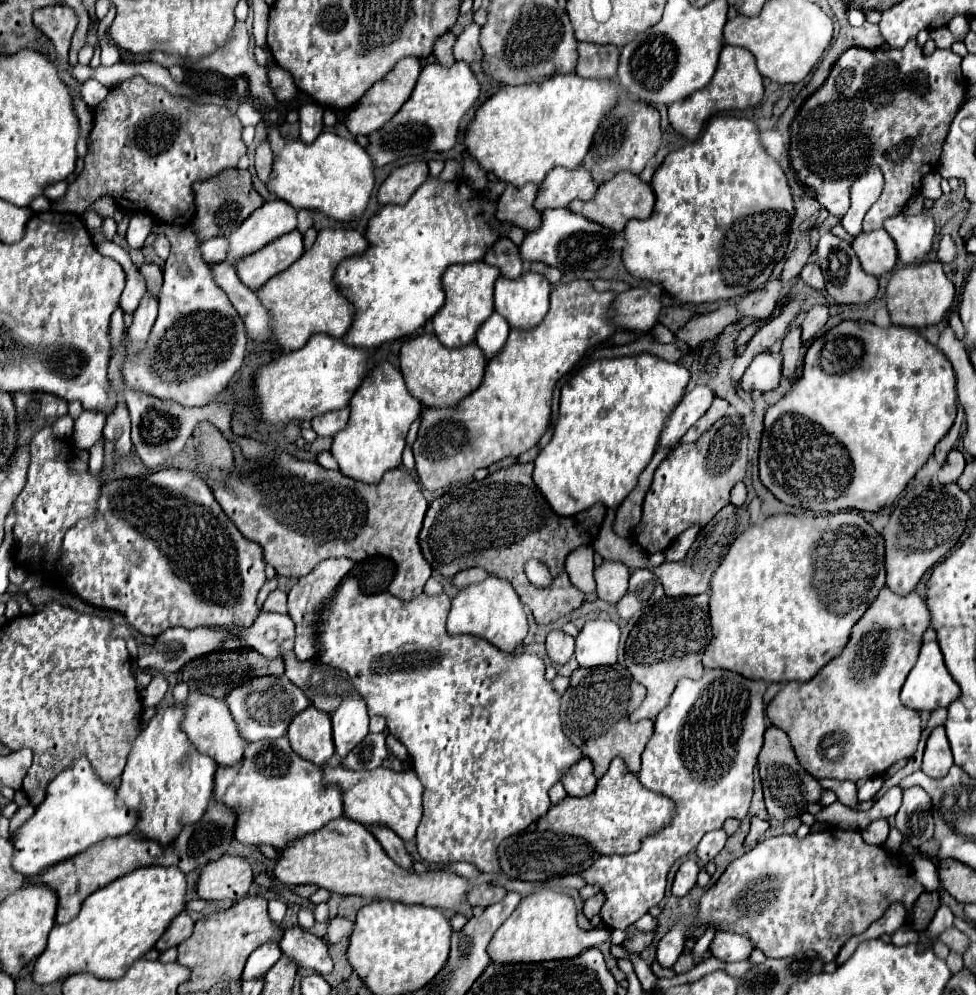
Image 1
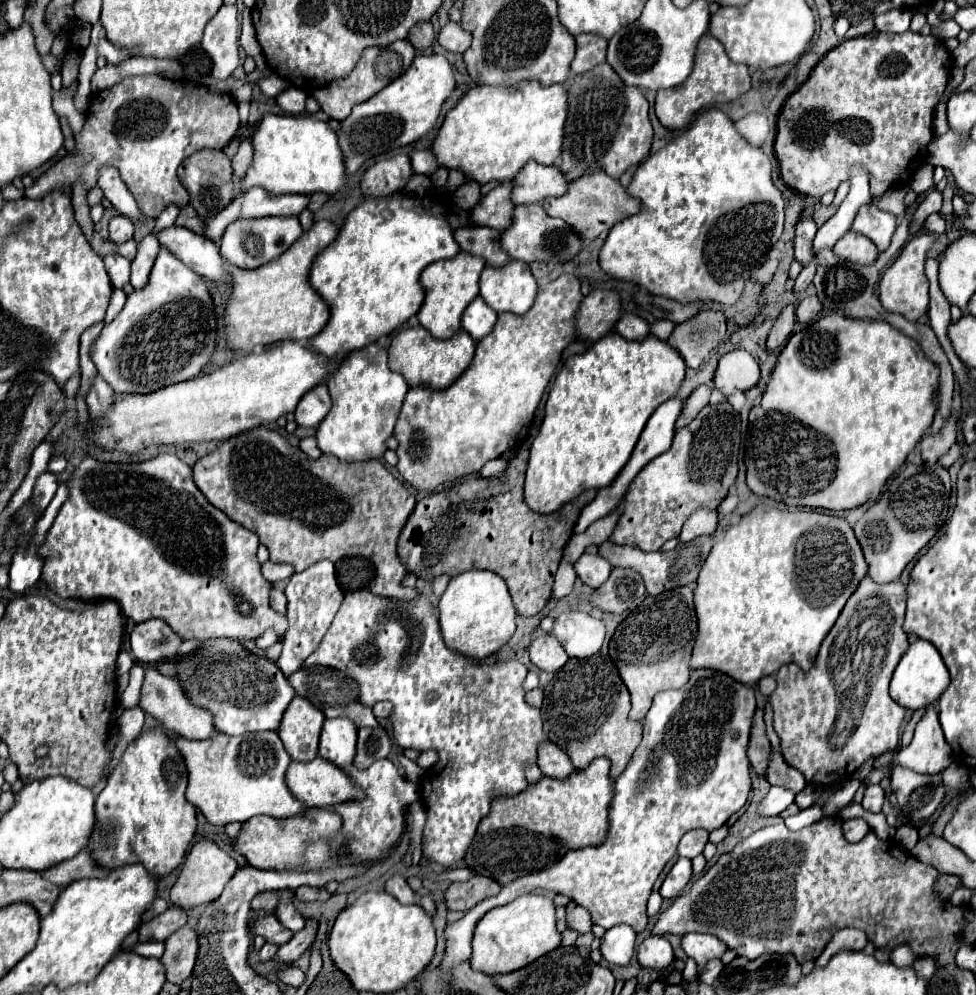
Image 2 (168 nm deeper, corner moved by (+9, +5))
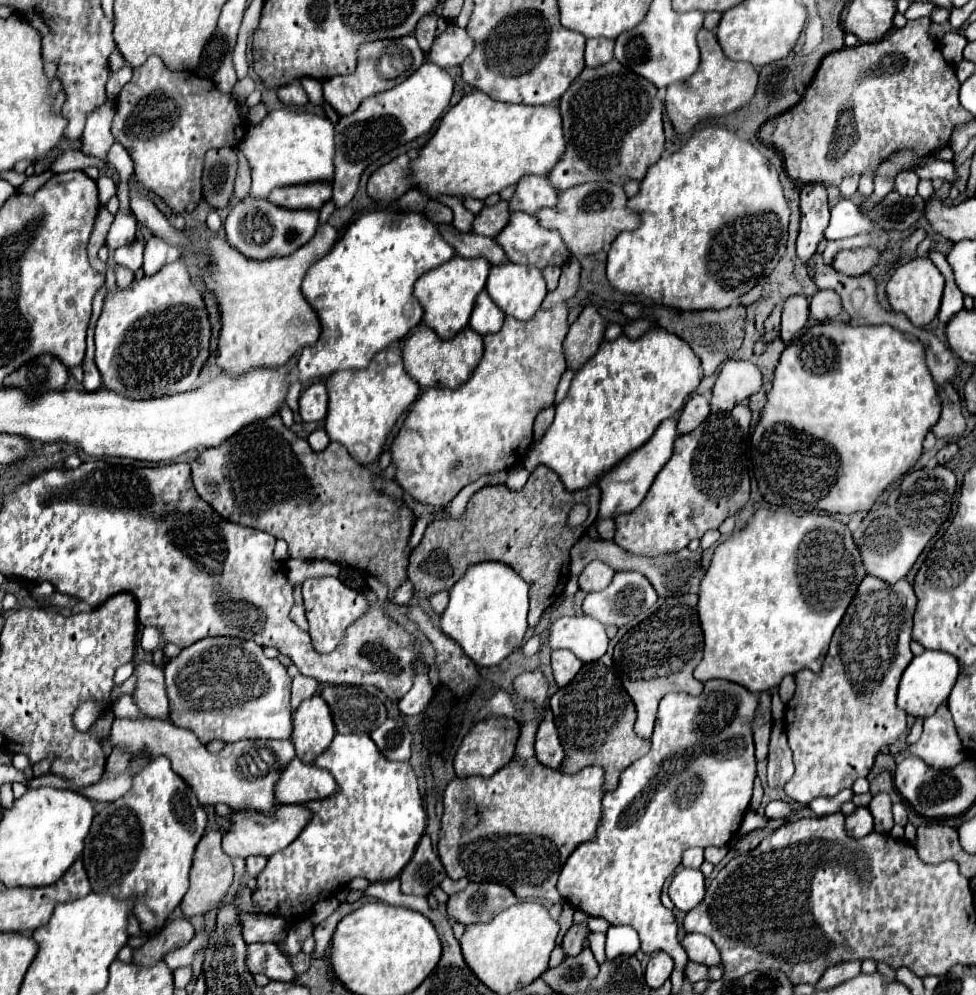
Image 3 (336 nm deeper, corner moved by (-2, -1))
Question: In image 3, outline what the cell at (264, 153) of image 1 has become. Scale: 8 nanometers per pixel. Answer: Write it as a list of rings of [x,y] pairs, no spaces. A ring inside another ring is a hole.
[[[243,151],[237,153],[239,155],[239,171],[237,171],[237,179],[235,179],[235,197],[245,199],[249,195],[249,187],[251,187],[251,169],[247,163],[247,157],[243,155]]]

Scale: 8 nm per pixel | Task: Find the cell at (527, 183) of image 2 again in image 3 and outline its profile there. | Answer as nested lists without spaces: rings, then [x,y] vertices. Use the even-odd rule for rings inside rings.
[[[525,175],[519,179],[509,207],[511,211],[537,213],[543,207],[555,207],[557,201],[559,191],[549,183],[547,175]]]

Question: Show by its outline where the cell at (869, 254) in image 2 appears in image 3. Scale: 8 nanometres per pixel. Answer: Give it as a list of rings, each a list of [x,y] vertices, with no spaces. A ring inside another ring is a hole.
[[[857,247],[849,251],[841,251],[833,259],[833,269],[845,275],[863,275],[869,273],[881,259],[881,253],[875,247]]]

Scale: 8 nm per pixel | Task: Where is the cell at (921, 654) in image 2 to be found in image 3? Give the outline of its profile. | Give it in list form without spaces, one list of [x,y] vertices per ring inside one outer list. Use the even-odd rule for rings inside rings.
[[[923,651],[921,655],[913,657],[907,671],[903,673],[903,679],[899,683],[899,695],[897,705],[915,717],[929,717],[937,711],[937,707],[949,697],[955,681],[959,675],[959,663],[953,655],[943,651]]]

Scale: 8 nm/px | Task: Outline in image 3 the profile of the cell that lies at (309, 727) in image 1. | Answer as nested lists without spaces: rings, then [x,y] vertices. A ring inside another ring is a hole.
[[[313,695],[313,699],[305,699],[293,713],[293,745],[297,749],[297,757],[303,763],[313,763],[317,755],[321,755],[331,745],[333,737],[335,737],[335,725],[327,703],[319,695]]]

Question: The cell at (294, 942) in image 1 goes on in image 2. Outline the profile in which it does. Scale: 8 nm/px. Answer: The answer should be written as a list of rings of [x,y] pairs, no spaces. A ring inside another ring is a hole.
[[[262,915],[258,919],[252,921],[252,931],[254,935],[260,935],[264,937],[268,943],[274,943],[274,945],[284,945],[292,939],[292,931],[288,931],[278,919],[276,915]]]

